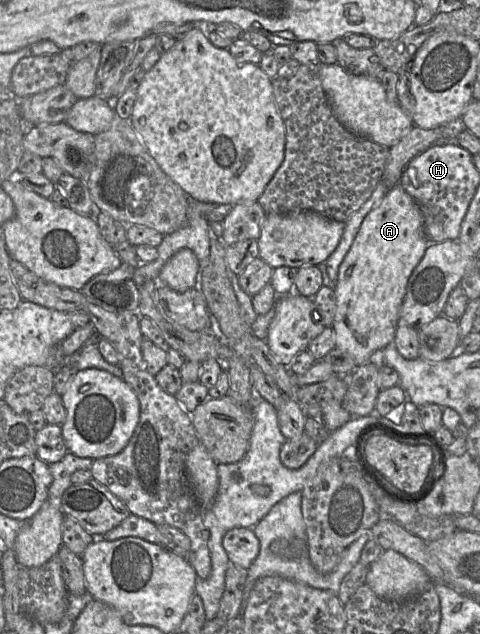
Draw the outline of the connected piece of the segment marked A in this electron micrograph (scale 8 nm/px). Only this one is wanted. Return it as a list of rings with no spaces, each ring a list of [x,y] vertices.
[[[400,184],[364,218],[339,266],[331,325],[336,347],[347,352],[356,366],[367,363],[375,351],[394,340],[408,280],[430,243],[417,203]]]

